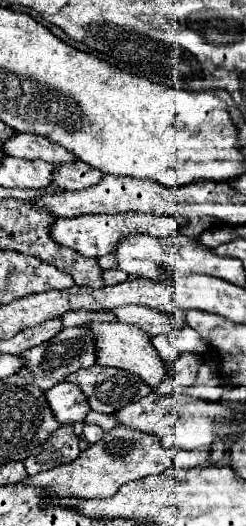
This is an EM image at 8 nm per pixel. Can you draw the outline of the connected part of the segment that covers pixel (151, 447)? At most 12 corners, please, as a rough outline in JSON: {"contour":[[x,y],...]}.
{"contour":[[116,426],[74,462],[28,476],[54,496],[110,498],[126,482],[206,464]]}

